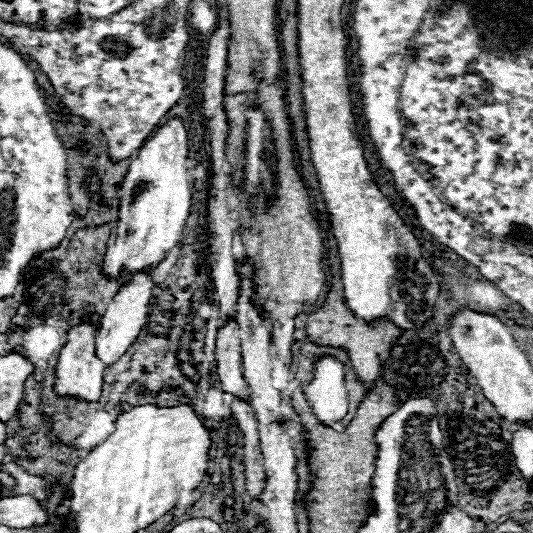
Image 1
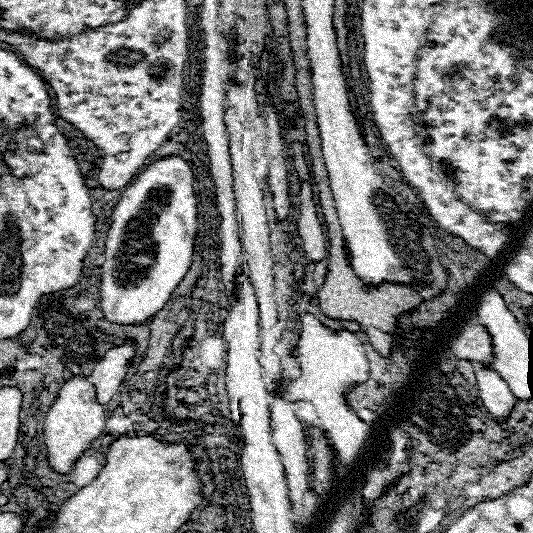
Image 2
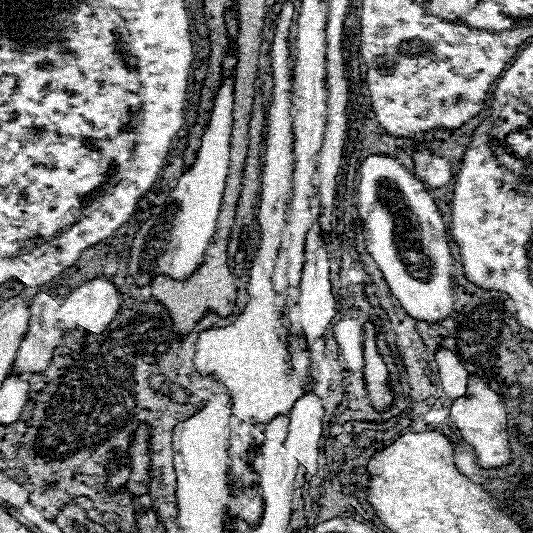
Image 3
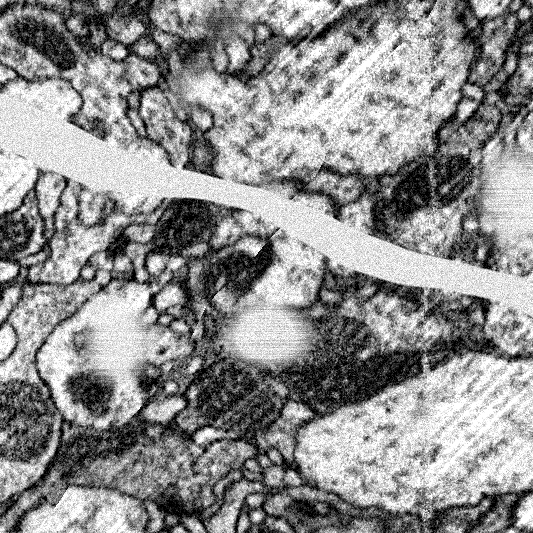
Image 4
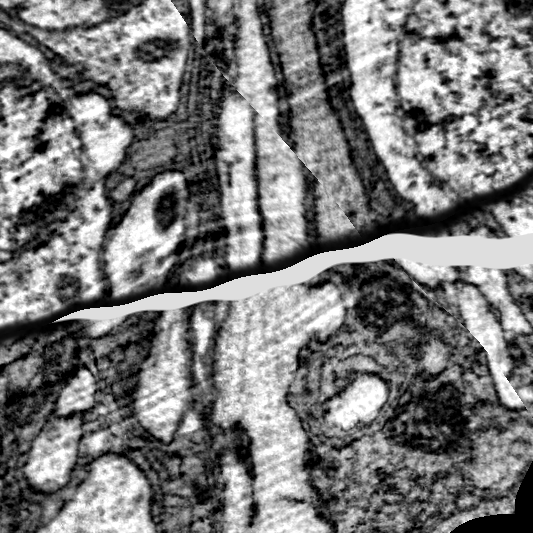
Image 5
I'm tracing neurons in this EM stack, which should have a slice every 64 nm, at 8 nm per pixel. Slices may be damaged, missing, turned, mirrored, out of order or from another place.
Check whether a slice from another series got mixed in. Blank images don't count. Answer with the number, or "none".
4

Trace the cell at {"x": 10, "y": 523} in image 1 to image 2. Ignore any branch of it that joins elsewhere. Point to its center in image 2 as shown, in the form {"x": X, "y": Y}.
{"x": 1, "y": 525}

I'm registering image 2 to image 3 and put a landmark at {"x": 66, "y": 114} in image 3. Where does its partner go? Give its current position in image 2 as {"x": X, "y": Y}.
{"x": 493, "y": 108}

